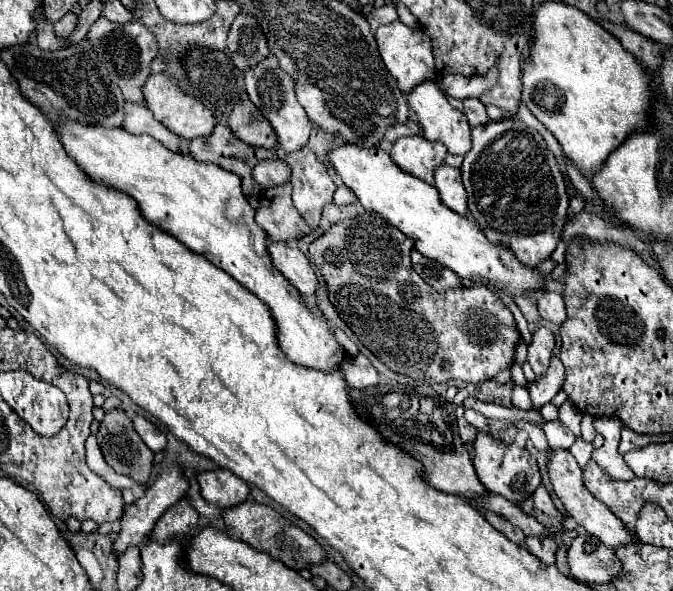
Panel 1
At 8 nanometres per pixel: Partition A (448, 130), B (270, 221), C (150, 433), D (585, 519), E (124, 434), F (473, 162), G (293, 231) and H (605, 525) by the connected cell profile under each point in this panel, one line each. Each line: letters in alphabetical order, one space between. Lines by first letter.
A
B G
C
D H
E
F

